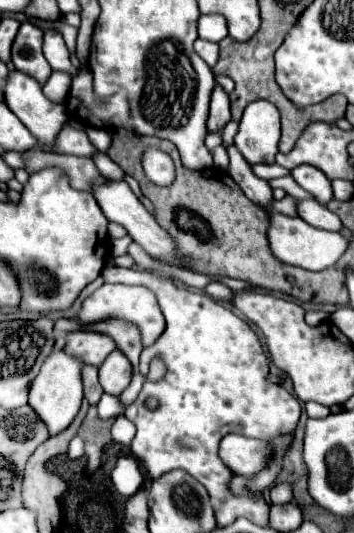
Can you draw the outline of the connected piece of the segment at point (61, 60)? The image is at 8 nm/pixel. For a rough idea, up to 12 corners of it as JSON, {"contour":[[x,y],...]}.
{"contour":[[45,31],[43,55],[53,71],[71,71],[59,31]]}

